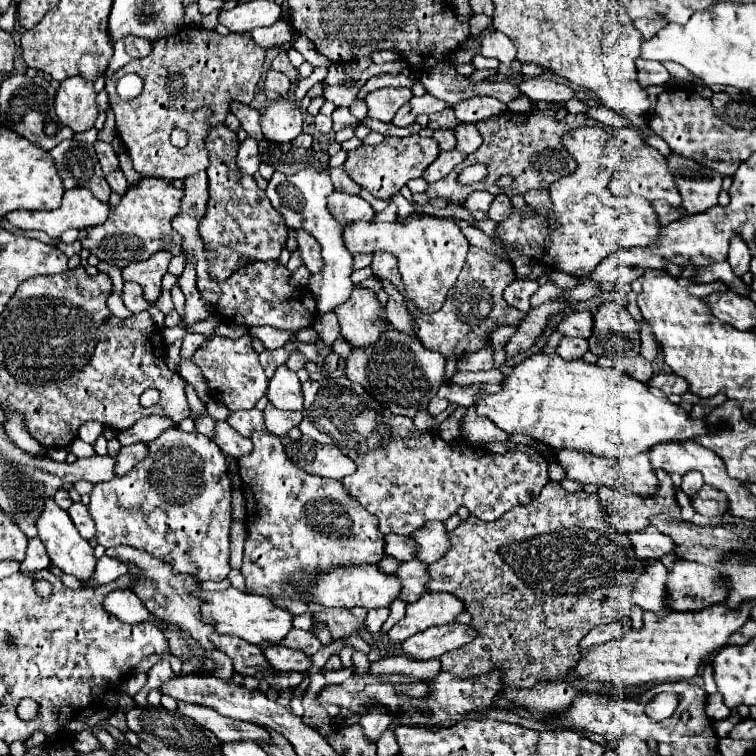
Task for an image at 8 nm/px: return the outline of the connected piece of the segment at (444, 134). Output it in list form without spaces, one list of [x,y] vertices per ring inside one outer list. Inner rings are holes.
[[[422,128],[420,130],[422,136],[430,136],[440,144],[440,150],[452,150],[456,146],[456,138],[454,138],[454,130],[432,130],[432,128]]]

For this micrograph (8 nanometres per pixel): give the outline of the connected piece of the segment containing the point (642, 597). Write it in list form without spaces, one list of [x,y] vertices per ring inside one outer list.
[[[648,562],[644,574],[636,580],[634,604],[642,610],[650,610],[656,616],[668,616],[672,610],[672,598],[668,592],[668,570],[662,562]]]

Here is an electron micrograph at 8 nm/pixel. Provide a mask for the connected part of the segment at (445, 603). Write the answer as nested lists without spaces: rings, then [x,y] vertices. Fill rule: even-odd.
[[[426,592],[420,600],[408,604],[404,620],[394,624],[388,632],[392,642],[404,642],[408,636],[422,632],[430,626],[442,626],[454,622],[464,612],[464,604],[452,594]]]

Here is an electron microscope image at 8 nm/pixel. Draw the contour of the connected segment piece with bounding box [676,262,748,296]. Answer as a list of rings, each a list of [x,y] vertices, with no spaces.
[[[728,262],[712,264],[712,266],[708,266],[708,268],[702,268],[702,270],[696,272],[694,278],[676,278],[677,283],[682,287],[689,285],[692,280],[696,280],[696,282],[714,282],[714,280],[720,280],[720,282],[724,282],[728,288],[732,288],[734,292],[740,292],[740,294],[748,296],[748,286],[732,272],[732,268],[730,268]]]

